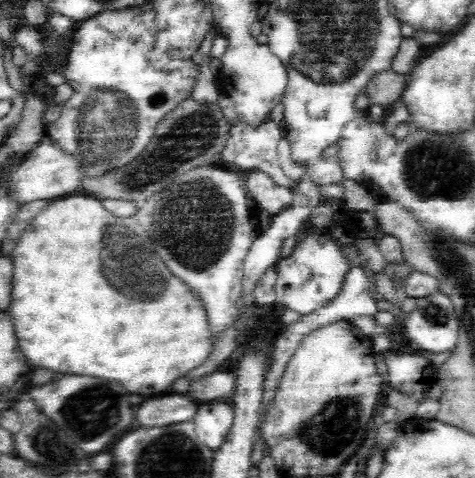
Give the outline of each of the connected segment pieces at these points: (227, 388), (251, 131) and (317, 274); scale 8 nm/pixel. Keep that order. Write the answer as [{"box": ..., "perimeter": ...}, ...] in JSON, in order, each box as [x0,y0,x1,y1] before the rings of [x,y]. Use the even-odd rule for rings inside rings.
[{"box":[186,371,237,402],"perimeter":[[[218,371],[202,376],[198,380],[190,380],[190,388],[186,395],[197,402],[229,402],[237,387],[237,376],[232,371]]]},{"box":[224,118,292,189],"perimeter":[[[239,118],[236,125],[231,125],[230,140],[226,142],[227,146],[224,148],[224,161],[240,164],[240,170],[244,170],[244,172],[261,170],[272,177],[276,185],[290,189],[292,180],[285,175],[277,156],[278,147],[283,142],[281,125],[274,123],[274,121],[270,120],[254,127]]]},{"box":[275,222,350,314],"perimeter":[[[309,222],[297,233],[297,245],[294,252],[275,265],[277,281],[275,302],[284,304],[286,309],[292,309],[298,314],[311,314],[314,310],[326,306],[330,300],[338,297],[340,286],[350,270],[350,263],[342,249],[336,245],[331,232],[327,228],[319,229]]]}]

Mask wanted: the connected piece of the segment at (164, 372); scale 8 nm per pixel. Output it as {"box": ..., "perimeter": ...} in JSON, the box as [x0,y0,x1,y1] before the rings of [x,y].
{"box":[9,196,214,396],"perimeter":[[[88,196],[54,200],[36,215],[10,254],[14,266],[9,311],[18,344],[31,366],[116,380],[130,394],[152,396],[208,360],[214,343],[207,334],[202,303],[156,254],[148,252],[146,244],[150,244],[148,234],[132,218],[116,218]]]}

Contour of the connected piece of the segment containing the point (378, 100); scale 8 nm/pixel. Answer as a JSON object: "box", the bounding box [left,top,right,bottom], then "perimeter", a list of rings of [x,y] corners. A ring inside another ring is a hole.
{"box":[361,69,406,108],"perimeter":[[[392,69],[376,74],[361,90],[368,96],[371,104],[387,108],[401,97],[406,87],[406,78]]]}

